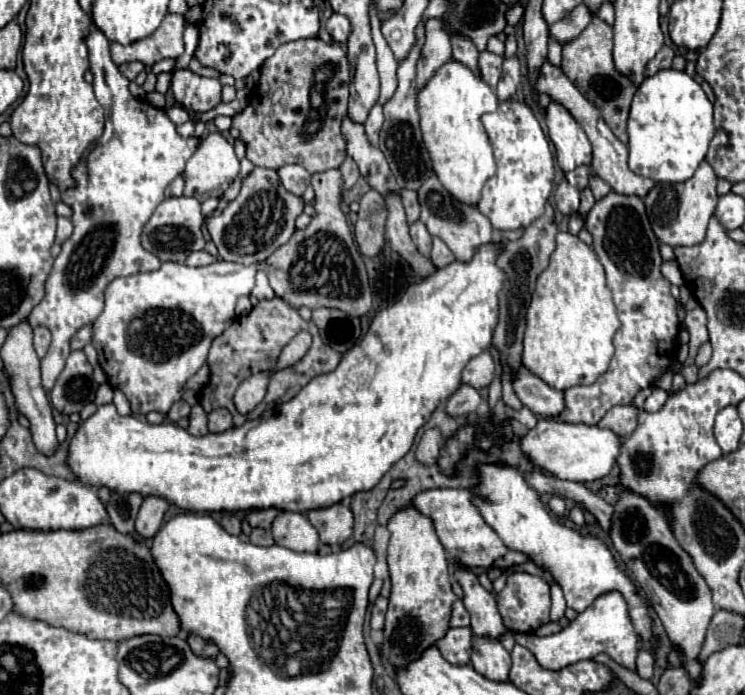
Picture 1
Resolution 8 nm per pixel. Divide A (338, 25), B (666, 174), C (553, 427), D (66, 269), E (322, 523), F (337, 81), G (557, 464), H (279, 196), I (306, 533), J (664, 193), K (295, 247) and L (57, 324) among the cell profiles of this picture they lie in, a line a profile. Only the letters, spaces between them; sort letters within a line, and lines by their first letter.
A
B
C G
D L
E
F
H
I
J
K

